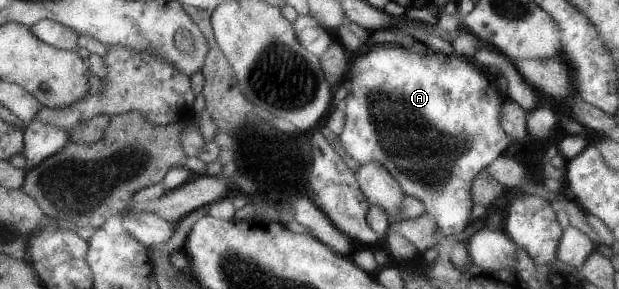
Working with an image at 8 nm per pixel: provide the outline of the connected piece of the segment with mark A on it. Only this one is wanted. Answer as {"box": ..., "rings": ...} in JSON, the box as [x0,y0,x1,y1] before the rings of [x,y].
{"box":[338,44,512,236],"rings":[[[380,44],[358,51],[356,54],[351,55],[348,72],[342,82],[343,86],[348,89],[343,99],[345,104],[343,108],[345,113],[344,127],[342,132],[338,134],[342,148],[345,154],[349,155],[353,160],[357,160],[360,165],[375,161],[384,166],[397,181],[405,195],[414,196],[423,203],[425,214],[433,218],[434,223],[437,223],[439,231],[444,236],[458,234],[466,225],[468,226],[472,223],[469,219],[469,211],[474,205],[471,196],[472,181],[492,160],[501,156],[505,152],[506,147],[512,143],[512,140],[499,125],[499,120],[501,120],[501,104],[503,104],[507,97],[499,93],[496,79],[497,77],[490,77],[463,55],[449,56],[440,52],[432,52],[430,54],[417,53],[411,49],[403,48],[399,44]]]}

